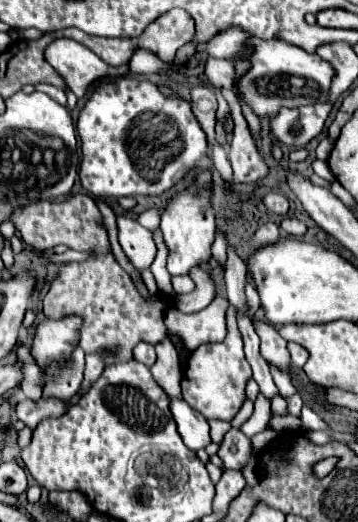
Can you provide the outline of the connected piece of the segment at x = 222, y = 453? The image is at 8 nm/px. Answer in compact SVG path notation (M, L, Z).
M231 429L221 447L219 447L219 457L223 461L223 467L225 469L233 469L233 471L241 471L249 459L251 459L251 453L253 453L253 445L251 445L251 439L245 437L239 429Z

